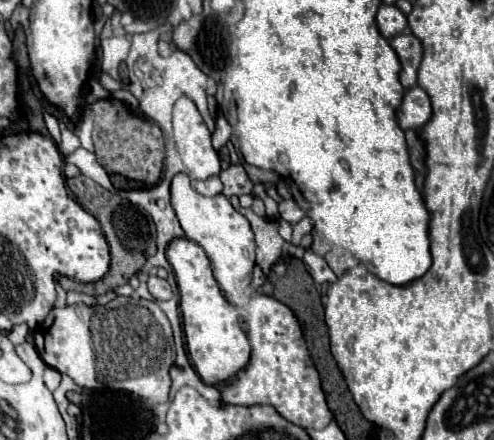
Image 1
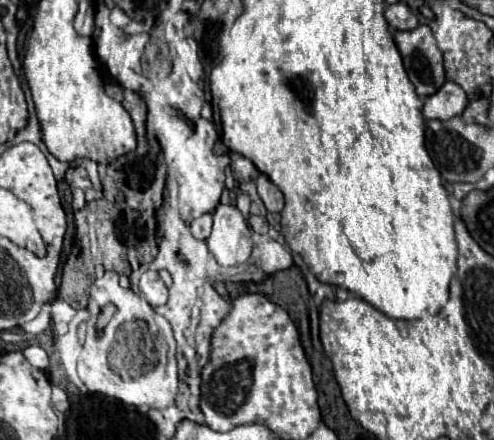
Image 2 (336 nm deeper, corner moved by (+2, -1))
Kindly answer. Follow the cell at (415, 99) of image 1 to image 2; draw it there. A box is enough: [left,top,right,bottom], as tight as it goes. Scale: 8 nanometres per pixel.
[424,81,468,119]

